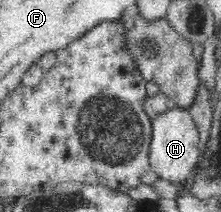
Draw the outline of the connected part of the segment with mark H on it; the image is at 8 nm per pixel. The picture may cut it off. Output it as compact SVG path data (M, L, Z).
M173 106L165 113L150 120L151 141L149 143L149 165L160 180L167 181L173 186L183 186L193 175L199 158L199 134L195 128L192 115L183 108Z

